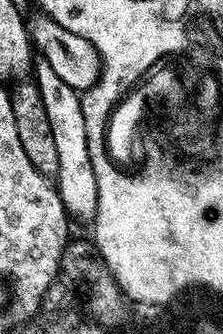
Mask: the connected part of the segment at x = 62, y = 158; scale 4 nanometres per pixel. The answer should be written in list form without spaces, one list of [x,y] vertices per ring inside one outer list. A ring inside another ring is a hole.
[[[38,52],[32,55],[32,73],[41,91],[41,102],[44,103],[45,114],[52,127],[53,142],[56,143],[58,174],[55,185],[63,208],[72,219],[92,221],[97,206],[97,180],[89,162],[80,93],[59,78],[45,56]]]

